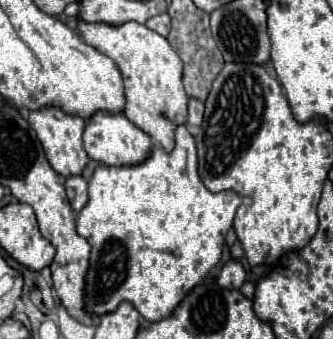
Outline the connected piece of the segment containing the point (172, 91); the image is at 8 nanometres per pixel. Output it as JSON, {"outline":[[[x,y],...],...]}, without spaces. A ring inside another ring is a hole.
{"outline":[[[78,22],[78,28],[82,38],[90,46],[110,56],[120,68],[126,90],[124,116],[140,130],[144,130],[154,142],[164,146],[164,150],[172,150],[172,146],[176,144],[176,126],[186,124],[188,118],[188,96],[184,94],[182,84],[184,64],[180,62],[176,50],[172,50],[164,36],[148,30],[144,24],[138,22],[126,22],[122,26]]]}

